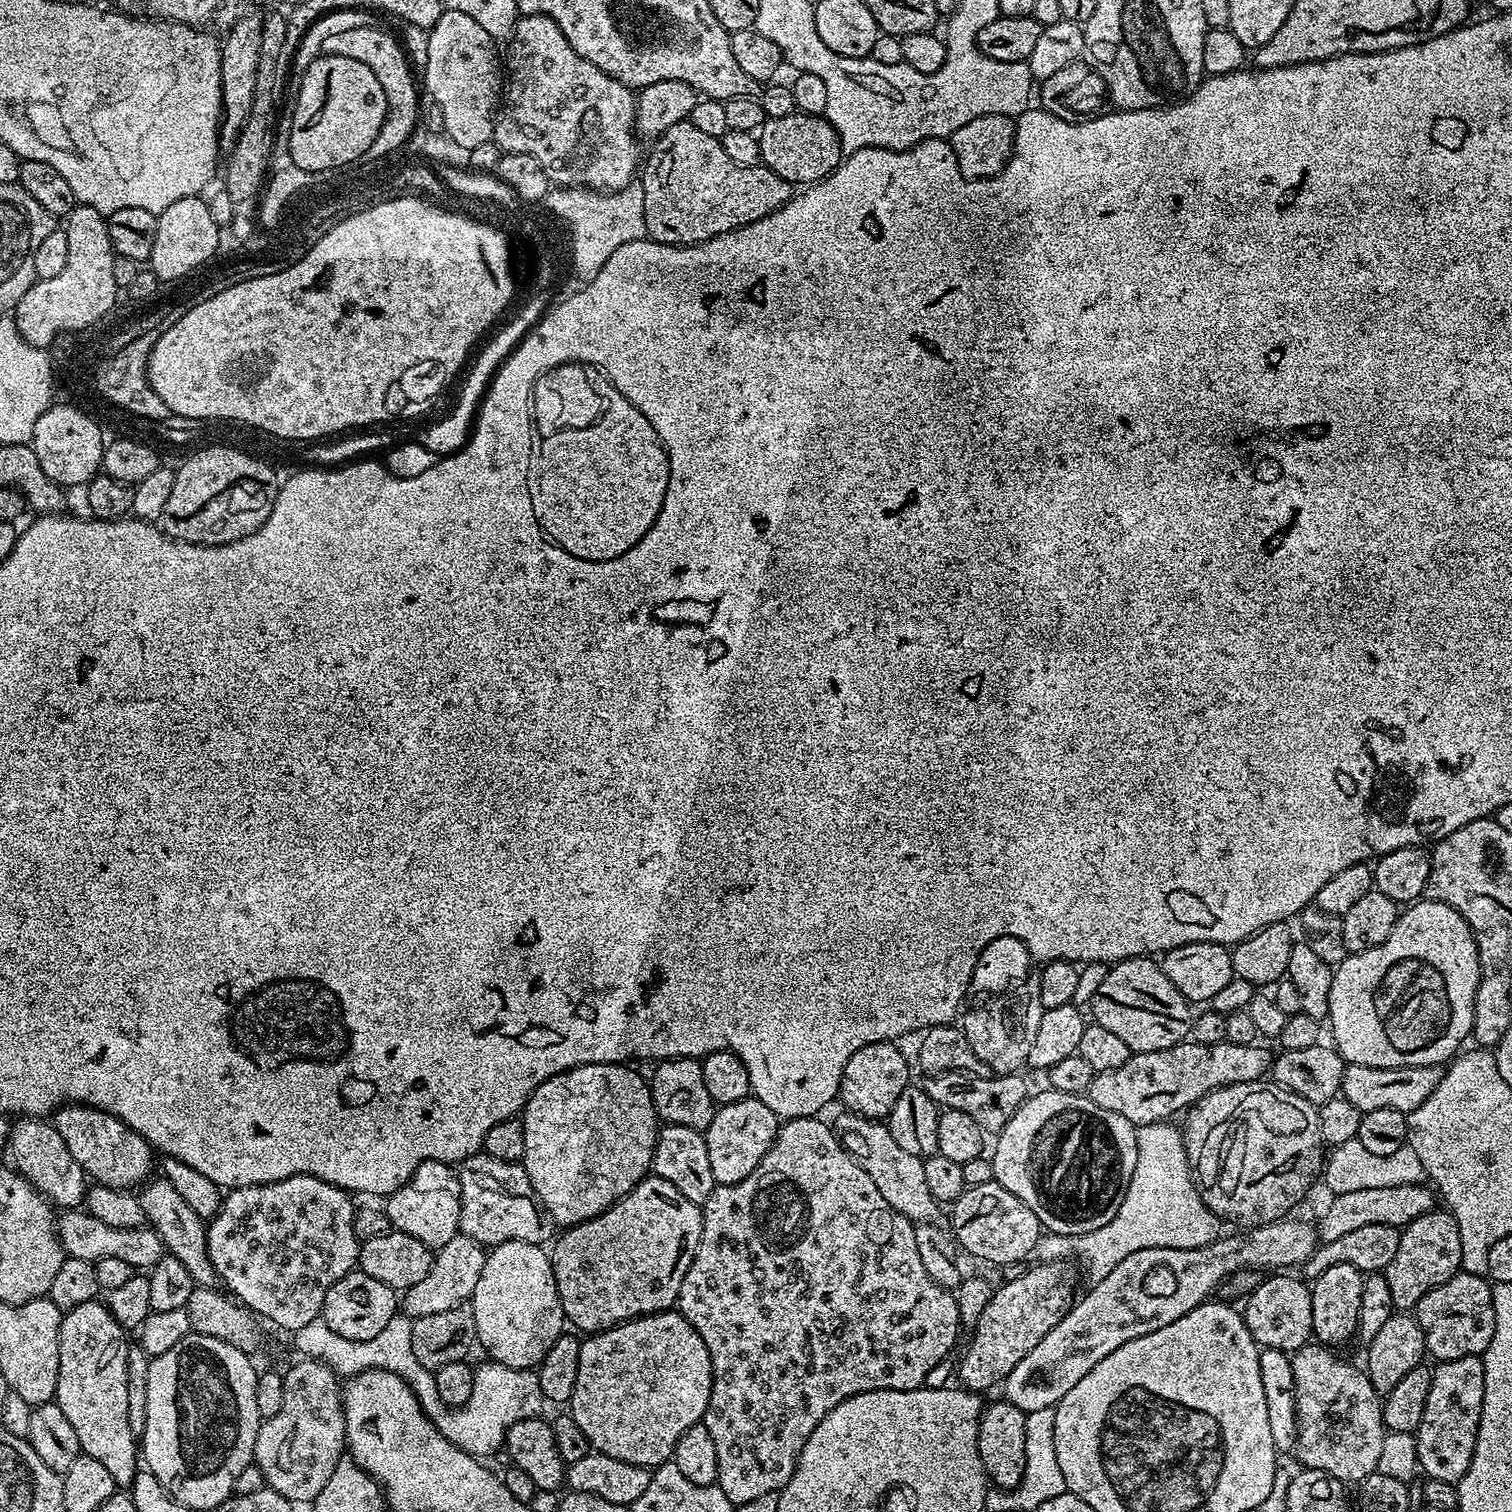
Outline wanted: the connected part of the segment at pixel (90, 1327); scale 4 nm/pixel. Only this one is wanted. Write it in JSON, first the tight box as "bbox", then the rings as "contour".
{"bbox":[55,1299,138,1489],"contour":[[[99,1299],[82,1302],[74,1310],[63,1313],[58,1338],[58,1386],[55,1403],[66,1414],[74,1434],[78,1434],[80,1451],[90,1458],[98,1458],[114,1477],[117,1489],[131,1489],[138,1471],[138,1438],[130,1430],[126,1419],[126,1354],[130,1347],[125,1328],[110,1314],[107,1303]]]}

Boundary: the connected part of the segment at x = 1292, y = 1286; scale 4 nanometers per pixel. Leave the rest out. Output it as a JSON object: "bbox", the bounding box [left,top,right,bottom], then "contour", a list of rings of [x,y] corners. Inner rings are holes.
{"bbox":[1242,1274,1313,1353],"contour":[[[1272,1274],[1261,1279],[1254,1291],[1243,1301],[1242,1315],[1246,1330],[1261,1349],[1274,1352],[1294,1353],[1313,1339],[1312,1335],[1312,1290],[1303,1279],[1295,1280],[1292,1274]]]}

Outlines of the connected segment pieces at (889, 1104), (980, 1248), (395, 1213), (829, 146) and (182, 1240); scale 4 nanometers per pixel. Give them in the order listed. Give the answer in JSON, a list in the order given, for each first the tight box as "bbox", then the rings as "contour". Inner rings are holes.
[{"bbox":[838,1041,910,1121],"contour":[[[889,1041],[874,1042],[870,1046],[862,1046],[862,1050],[854,1053],[850,1062],[846,1062],[840,1075],[838,1100],[839,1103],[844,1103],[843,1107],[847,1111],[856,1112],[859,1116],[865,1116],[871,1120],[883,1121],[890,1114],[890,1110],[894,1110],[894,1102],[898,1102],[898,1094],[902,1094],[902,1090],[906,1090],[910,1086],[908,1060],[896,1047],[895,1043]]]},{"bbox":[950,1182,1042,1264],"contour":[[[995,1182],[965,1188],[955,1204],[951,1205],[950,1212],[952,1212],[950,1231],[957,1245],[963,1251],[965,1248],[970,1255],[977,1256],[978,1259],[985,1260],[988,1264],[1016,1264],[1019,1260],[1026,1259],[1028,1255],[1031,1257],[1042,1235],[1042,1225],[1034,1214],[1034,1210],[1030,1210],[1030,1206],[1022,1202],[1022,1198],[1014,1198],[1010,1190],[1006,1190],[1001,1184]]]},{"bbox":[382,1160,460,1250],"contour":[[[423,1160],[408,1182],[386,1197],[382,1209],[388,1215],[395,1231],[410,1234],[410,1238],[418,1238],[418,1242],[422,1242],[426,1247],[439,1250],[460,1232],[460,1177],[457,1169],[451,1164],[443,1164],[437,1160]]]},{"bbox":[758,111,842,186],"contour":[[[794,111],[786,114],[786,118],[767,118],[758,129],[758,139],[760,164],[793,186],[807,186],[826,179],[842,159],[838,134],[824,116]]]},{"bbox":[139,1178,217,1286],"contour":[[[152,1178],[139,1189],[140,1205],[145,1221],[155,1230],[164,1243],[167,1255],[178,1258],[186,1270],[190,1270],[193,1285],[212,1286],[217,1283],[216,1271],[208,1253],[208,1230],[206,1221],[194,1214],[194,1209],[174,1191],[174,1186],[163,1178]]]}]

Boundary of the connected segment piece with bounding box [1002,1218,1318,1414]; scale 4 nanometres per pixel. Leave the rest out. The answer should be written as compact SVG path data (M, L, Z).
M1285 1218L1276 1220L1273 1224L1267 1224L1261 1228L1250 1228L1241 1231L1241 1236L1221 1235L1212 1244L1207 1244L1201 1248L1147 1248L1146 1250L1134 1250L1134 1254L1122 1258L1106 1278L1095 1281L1091 1285L1092 1289L1082 1295L1073 1303L1072 1308L1064 1318L1049 1333L1042 1338L1038 1346L1035 1346L1032 1353L1026 1354L1014 1370L1002 1383L1003 1399L1010 1401L1018 1410L1025 1414L1043 1408L1055 1408L1057 1402L1106 1354L1114 1354L1118 1346L1126 1346L1126 1342L1134 1342L1134 1338L1142 1338L1142 1334L1154 1334L1154 1330L1162 1330L1162 1326L1170 1326L1170 1322L1178 1322L1190 1310L1194 1310L1199 1304L1205 1303L1212 1291L1219 1289L1228 1277L1236 1272L1245 1270L1292 1270L1292 1267L1303 1266L1311 1256L1316 1253L1318 1247L1318 1232L1304 1220L1292 1220Z

